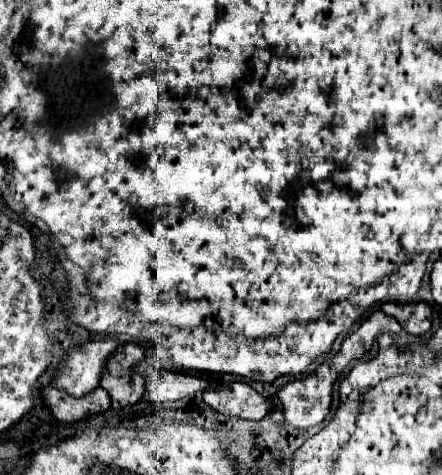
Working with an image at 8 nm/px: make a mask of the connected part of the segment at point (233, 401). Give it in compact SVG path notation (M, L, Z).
M234 381L228 387L222 387L220 391L204 391L204 401L212 409L228 417L240 417L252 421L266 417L274 409L270 399L266 399L264 395L260 395L242 381Z

